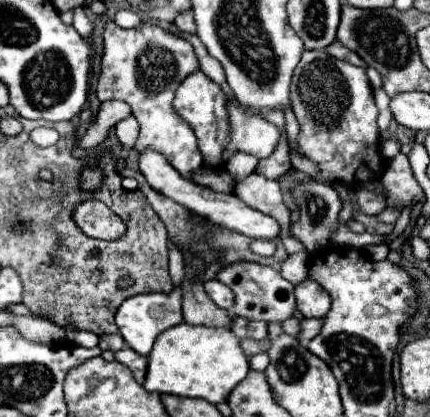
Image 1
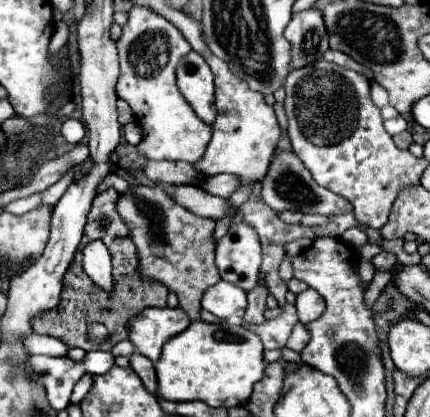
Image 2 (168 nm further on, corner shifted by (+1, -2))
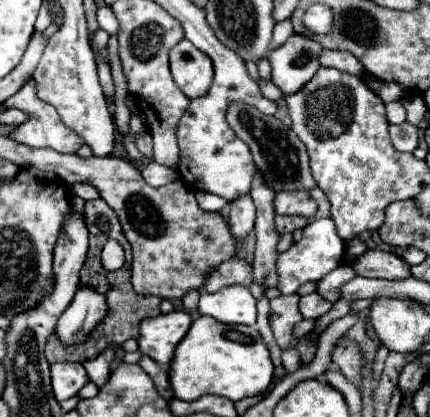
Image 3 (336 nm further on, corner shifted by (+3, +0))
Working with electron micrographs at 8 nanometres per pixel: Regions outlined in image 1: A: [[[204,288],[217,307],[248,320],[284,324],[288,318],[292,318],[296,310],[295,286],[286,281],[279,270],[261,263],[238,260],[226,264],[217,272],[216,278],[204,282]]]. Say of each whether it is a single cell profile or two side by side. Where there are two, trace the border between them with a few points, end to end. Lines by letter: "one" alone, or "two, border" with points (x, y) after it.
A: two, border (215, 278), (232, 291), (233, 306), (231, 311)

